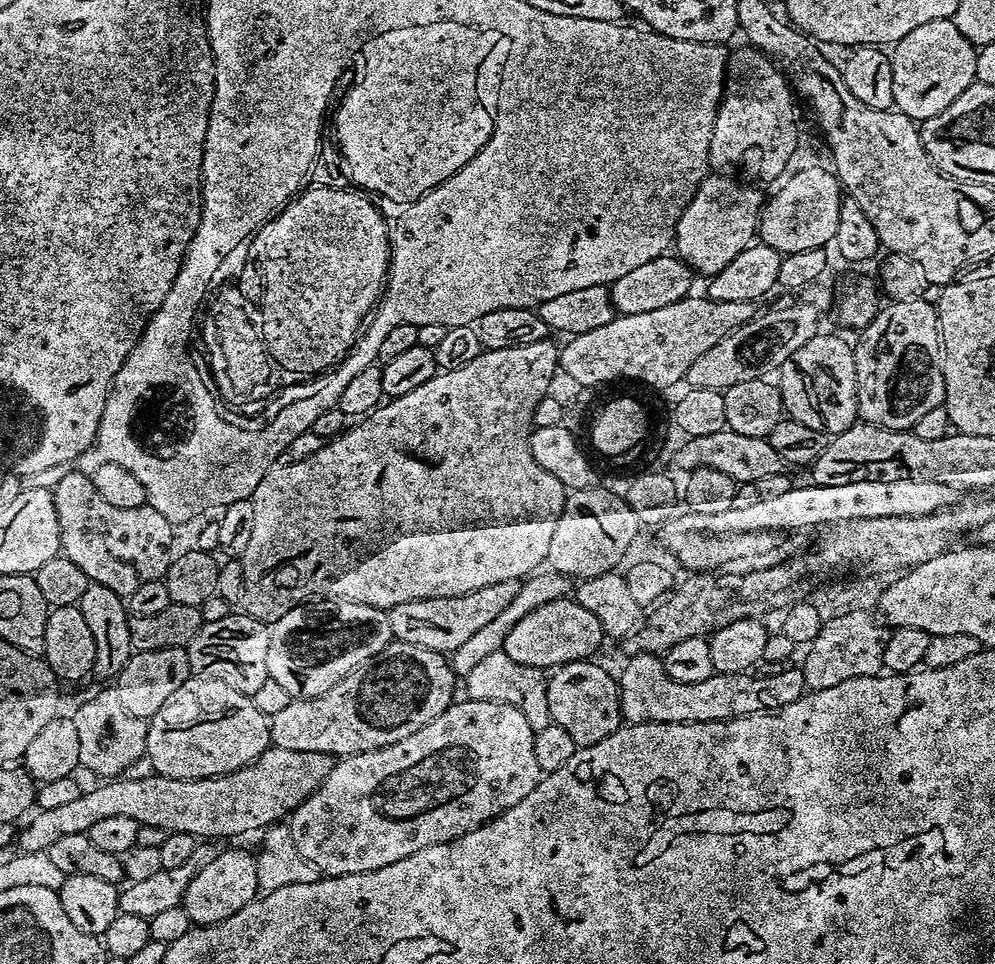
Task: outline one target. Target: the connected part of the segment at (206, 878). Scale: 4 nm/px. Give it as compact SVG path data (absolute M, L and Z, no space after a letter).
M228 848L218 853L201 872L193 875L191 884L184 892L182 905L193 925L220 924L257 899L259 892L255 855L251 851L243 852L240 848Z

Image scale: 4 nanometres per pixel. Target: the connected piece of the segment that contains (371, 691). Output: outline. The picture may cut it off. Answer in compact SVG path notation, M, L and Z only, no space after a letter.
M405 644L393 656L385 655L344 677L329 692L309 700L293 698L286 710L270 717L271 743L282 750L295 752L324 752L333 758L356 756L359 752L373 752L410 738L430 722L434 722L454 702L458 676L452 670L449 657L422 646Z

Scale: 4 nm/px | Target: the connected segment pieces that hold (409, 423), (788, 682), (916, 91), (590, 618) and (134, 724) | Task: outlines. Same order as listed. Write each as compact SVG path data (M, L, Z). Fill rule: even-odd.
M544 340L538 341L537 344L522 344L493 352L481 351L477 360L464 365L463 368L453 368L437 374L410 394L395 397L391 402L385 403L377 408L374 414L361 419L357 428L349 427L344 435L329 439L325 443L328 445L318 449L313 456L296 460L293 464L284 464L281 468L273 467L266 472L261 484L250 497L254 502L254 534L250 538L250 546L246 546L246 554L242 557L243 611L255 620L262 620L271 626L281 620L289 610L299 608L313 598L353 600L359 604L387 610L404 602L429 600L435 596L465 596L486 586L494 586L498 582L523 581L533 575L543 565L540 563L543 560L545 563L552 555L556 534L566 515L566 489L562 482L558 482L558 478L554 478L554 474L542 470L542 466L534 462L531 442L534 431L532 419L538 402L542 402L544 397L549 395L551 388L548 387L551 386L556 372L558 376L558 348Z
M632 654L628 660L628 665L625 666L621 672L618 672L618 683L620 685L620 711L622 713L623 719L627 721L629 725L634 724L647 724L649 722L659 722L661 724L705 724L711 720L733 720L739 716L754 716L757 714L768 714L773 710L779 710L785 708L786 706L793 704L795 700L799 700L805 695L806 685L804 682L804 673L799 667L792 666L789 667L789 672L780 672L777 676L752 676L756 674L749 674L748 672L739 672L738 674L715 674L710 677L710 679L702 682L694 682L693 684L687 684L686 682L675 681L674 678L667 673L664 668L663 659L659 655L650 654Z
M955 19L926 22L926 26L910 30L890 52L895 111L917 122L942 114L976 80L976 53L977 49L958 30Z
M574 598L555 600L522 618L510 634L506 634L502 651L516 664L555 670L561 664L569 664L575 660L586 660L595 657L600 643L605 643L606 637L598 618L586 610Z
M104 686L101 692L96 692L85 704L71 713L70 719L78 726L78 746L80 747L80 762L89 768L96 776L116 778L124 772L144 752L144 747L150 744L150 728L142 718L130 714L126 710L122 698L118 698L115 687Z

